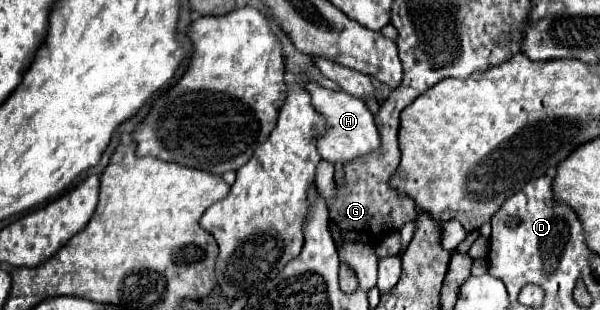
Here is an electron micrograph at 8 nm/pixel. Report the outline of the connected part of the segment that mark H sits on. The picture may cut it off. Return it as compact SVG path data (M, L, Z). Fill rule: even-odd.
M307 83L307 89L311 93L313 107L327 119L327 131L317 141L319 155L325 161L329 161L331 165L349 165L349 161L355 161L357 157L365 157L373 151L381 151L381 137L377 133L373 113L367 109L367 105L361 99L347 95L345 91L331 91L319 87L315 83Z

